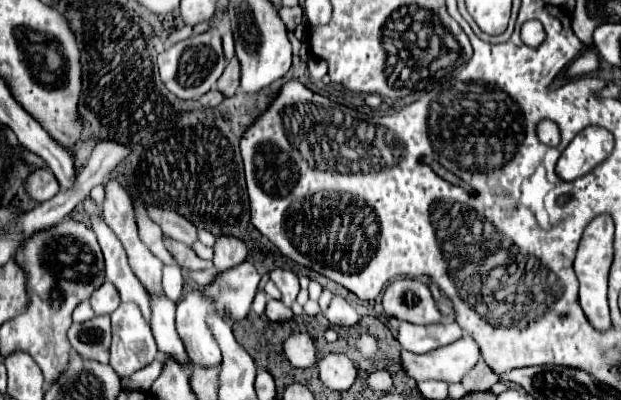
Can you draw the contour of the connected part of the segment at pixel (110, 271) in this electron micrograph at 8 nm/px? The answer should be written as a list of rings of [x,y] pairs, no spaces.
[[[91,219],[91,227],[99,239],[101,251],[105,255],[105,273],[107,279],[117,287],[121,301],[131,301],[135,305],[139,305],[143,317],[147,321],[151,321],[151,299],[145,291],[145,287],[141,285],[141,281],[133,275],[129,263],[127,263],[127,255],[125,249],[121,247],[121,241],[113,235],[113,231],[109,231],[109,227],[101,221],[101,219]]]

